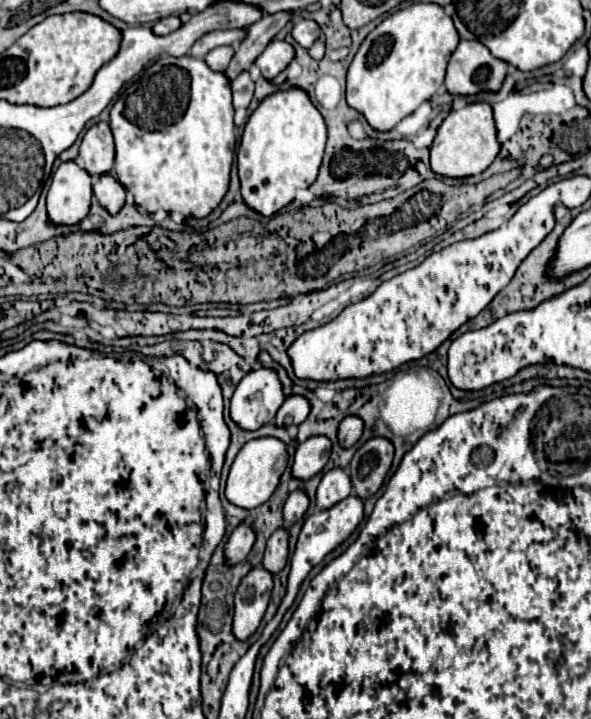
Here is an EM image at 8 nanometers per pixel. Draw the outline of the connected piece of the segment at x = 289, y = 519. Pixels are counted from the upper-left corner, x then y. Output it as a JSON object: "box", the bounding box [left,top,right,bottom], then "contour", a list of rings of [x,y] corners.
{"box":[283,491,309,525],"contour":[[[293,491],[293,493],[287,497],[285,505],[283,505],[285,525],[293,525],[293,523],[301,521],[303,515],[305,515],[305,511],[307,511],[307,507],[309,507],[307,495],[305,495],[303,491]]]}

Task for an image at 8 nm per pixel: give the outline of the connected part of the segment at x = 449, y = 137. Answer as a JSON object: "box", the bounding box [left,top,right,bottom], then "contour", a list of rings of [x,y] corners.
{"box":[431,101,501,177],"contour":[[[477,101],[459,111],[451,111],[441,123],[431,145],[431,169],[441,177],[471,177],[483,173],[497,157],[501,145],[497,143],[497,129],[491,105]]]}

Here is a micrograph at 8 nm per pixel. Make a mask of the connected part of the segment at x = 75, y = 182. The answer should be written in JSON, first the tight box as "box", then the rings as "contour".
{"box":[47,161,91,225],"contour":[[[75,161],[61,163],[47,193],[47,215],[53,225],[81,223],[91,205],[91,175]]]}

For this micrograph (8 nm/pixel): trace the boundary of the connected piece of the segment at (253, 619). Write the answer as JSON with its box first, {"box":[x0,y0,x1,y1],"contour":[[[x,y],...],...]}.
{"box":[233,567,273,641],"contour":[[[263,567],[251,569],[251,573],[239,583],[233,615],[233,635],[239,641],[247,641],[257,631],[271,599],[271,589],[273,575]]]}

